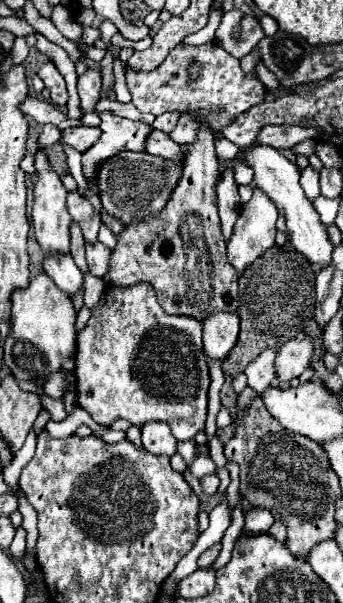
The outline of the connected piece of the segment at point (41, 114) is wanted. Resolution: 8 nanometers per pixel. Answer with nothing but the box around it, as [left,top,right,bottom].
[20,95,82,129]

